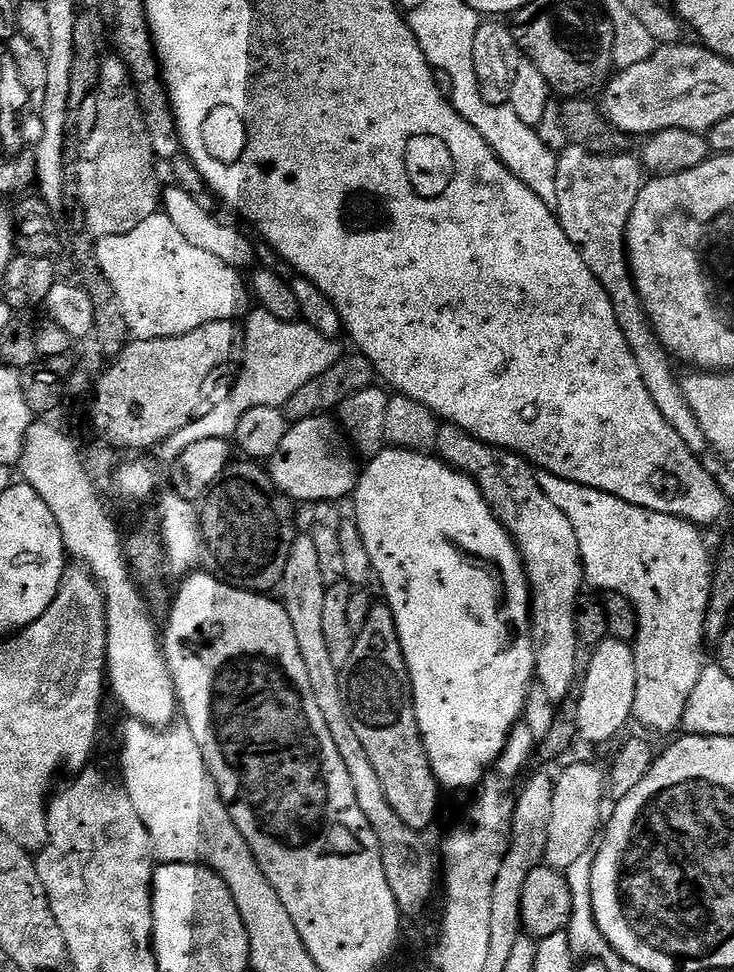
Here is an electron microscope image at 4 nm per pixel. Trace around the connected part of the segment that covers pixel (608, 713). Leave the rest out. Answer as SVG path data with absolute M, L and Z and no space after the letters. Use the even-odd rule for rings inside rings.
M609 638L591 649L582 683L578 688L577 730L579 739L588 744L604 744L612 740L633 719L634 690L636 689L636 653L631 643Z

